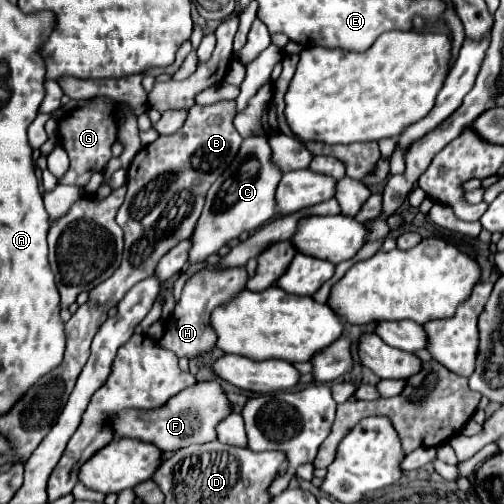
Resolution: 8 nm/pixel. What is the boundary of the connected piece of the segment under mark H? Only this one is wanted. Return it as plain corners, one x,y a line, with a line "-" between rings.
207,265
205,269
201,269
199,273
195,273
181,291
181,299
175,305
169,321
165,321
165,333
159,341
159,345
163,349
173,351
179,359
187,357
187,359
197,359
199,355
211,353
217,341
217,335
213,333
213,329
209,329
209,317
211,311
217,305
223,305
225,301
233,299
233,295
237,295
241,289
245,289
245,281
247,281
247,269
245,267
233,267
233,269
215,269
213,265

